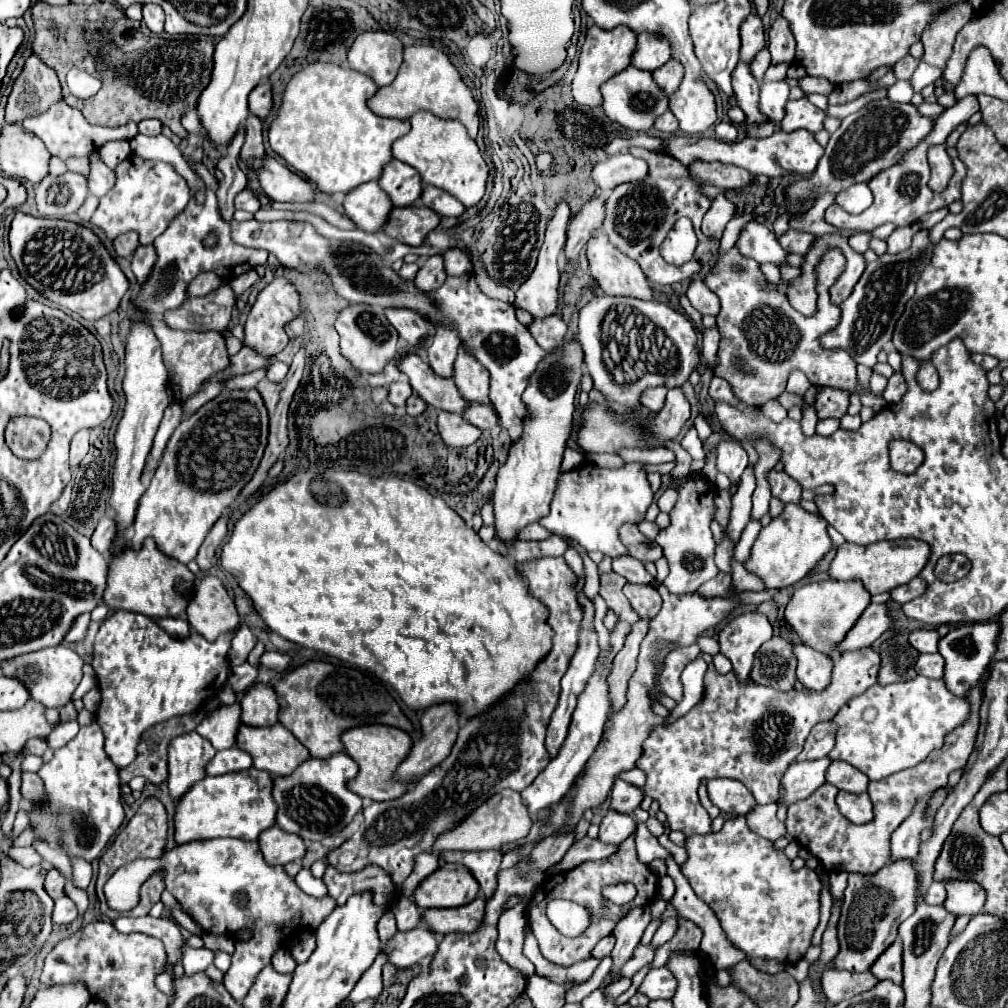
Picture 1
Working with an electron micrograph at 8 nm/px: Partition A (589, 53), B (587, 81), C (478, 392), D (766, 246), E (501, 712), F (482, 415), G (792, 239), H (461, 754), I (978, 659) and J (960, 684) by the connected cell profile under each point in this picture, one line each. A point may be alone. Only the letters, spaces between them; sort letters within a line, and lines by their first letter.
A B
C
D
E H
F
G
I J

